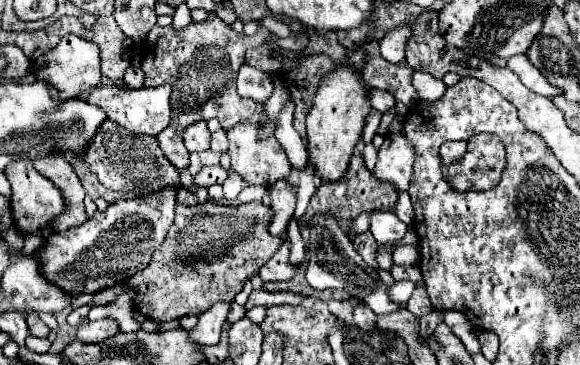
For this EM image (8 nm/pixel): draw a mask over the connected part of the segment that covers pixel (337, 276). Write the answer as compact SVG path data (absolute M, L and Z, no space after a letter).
M316 216L310 228L310 240L308 240L308 264L306 264L306 280L316 290L326 288L340 288L346 290L352 298L360 298L374 314L392 314L406 308L404 304L396 304L388 296L388 286L380 280L374 268L368 268L364 264L362 256L352 248L352 242L344 232L340 232L340 222L330 216Z

